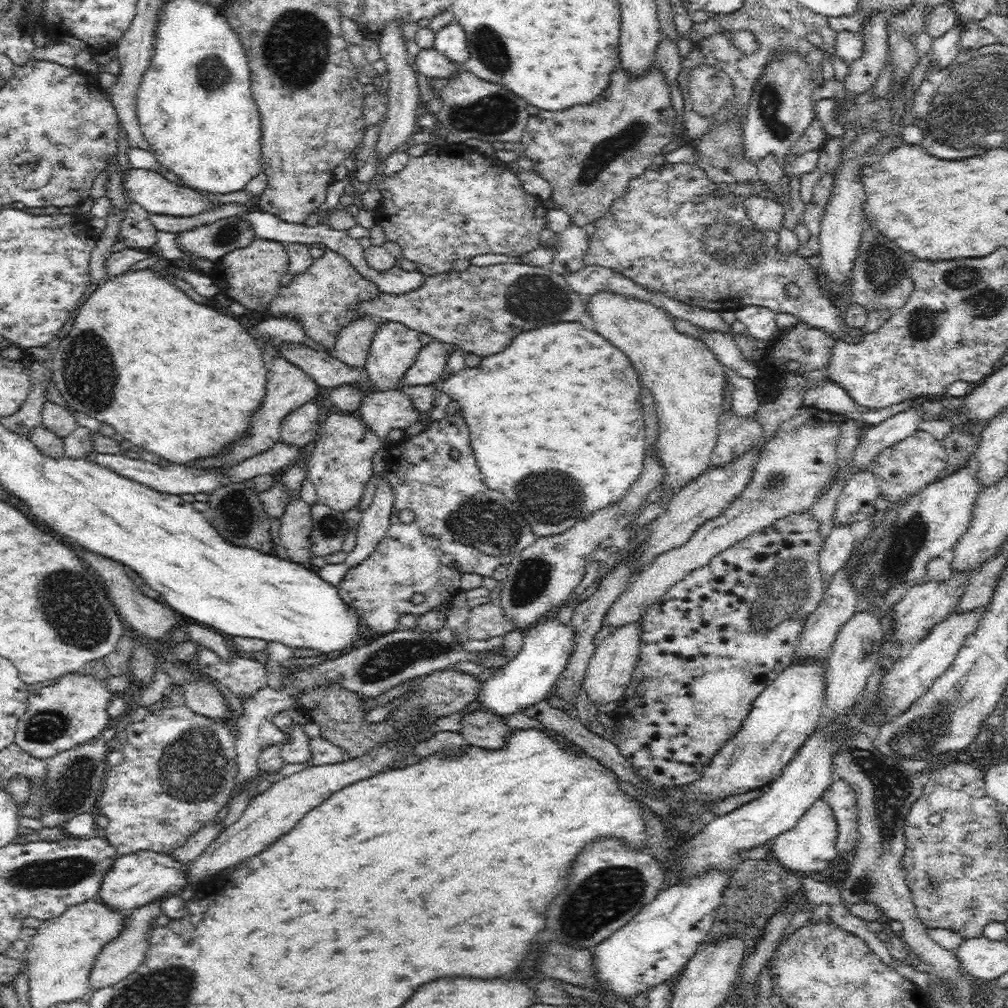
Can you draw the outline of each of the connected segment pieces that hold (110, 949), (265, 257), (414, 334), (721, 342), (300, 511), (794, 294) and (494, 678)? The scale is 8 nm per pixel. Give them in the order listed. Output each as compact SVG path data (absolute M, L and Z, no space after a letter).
M168 897L144 904L136 910L132 910L131 914L124 920L124 930L120 932L118 938L114 938L112 942L108 942L106 946L98 954L96 962L90 971L89 986L94 991L106 986L112 986L116 982L124 980L126 976L132 974L140 966L147 953L149 942L149 932L151 931L151 923L155 918L162 914L161 902Z
M255 238L248 246L232 250L232 252L225 254L216 261L215 266L211 270L210 277L232 300L239 302L249 310L259 312L268 309L271 300L281 288L280 283L283 276L288 272L288 253L282 243L270 239Z
M385 321L376 330L371 340L368 358L364 364L364 371L368 373L369 384L375 391L386 389L398 389L401 386L401 378L416 360L422 342L418 339L419 332L408 328L405 324Z
M698 327L702 331L701 340L703 340L708 348L717 356L719 361L727 370L736 370L737 374L750 378L754 383L758 380L760 369L755 361L751 361L744 357L742 351L738 347L734 337L725 332L714 332L713 330L705 330Z
M293 493L286 506L280 518L279 544L286 548L295 563L310 563L313 557L310 549L311 505Z
M666 162L657 169L651 168L640 174L637 178L631 181L628 192L620 197L610 208L608 214L602 218L598 218L594 222L596 227L594 234L590 237L588 248L583 258L585 265L598 265L611 268L615 272L621 273L623 276L630 278L640 287L646 288L650 292L660 292L668 298L674 298L677 301L688 304L692 307L700 307L709 311L718 311L719 313L725 310L736 311L744 306L764 306L772 309L774 312L786 312L800 317L804 323L808 323L811 327L816 327L826 331L836 341L843 336L862 337L864 335L861 328L845 328L844 327L844 312L840 311L832 300L818 286L817 273L818 268L812 267L807 259L800 257L798 253L783 254L778 251L778 232L768 230L765 237L761 236L757 231L756 226L748 219L746 208L744 207L745 197L737 194L721 194L719 186L711 182L705 171L697 164L670 164Z
M551 615L550 618L538 621L524 634L523 648L516 658L499 668L482 684L478 698L482 704L481 710L499 717L510 716L553 695L555 683L560 673L563 673L568 666L568 660L572 658L572 650L576 648L576 632L571 625L564 625L562 621Z

